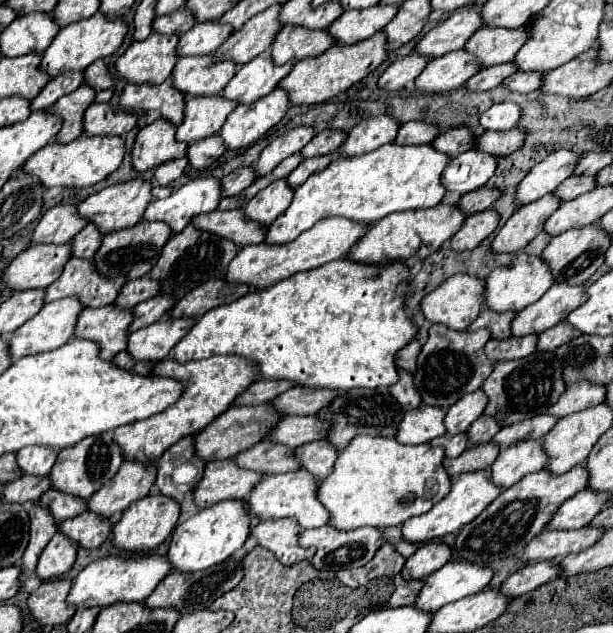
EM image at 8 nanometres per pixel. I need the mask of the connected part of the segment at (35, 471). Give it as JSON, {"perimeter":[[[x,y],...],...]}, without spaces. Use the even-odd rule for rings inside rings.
{"perimeter":[[[30,445],[18,451],[18,465],[24,473],[30,475],[48,475],[54,461],[56,461],[56,451],[52,447],[44,445]]]}

